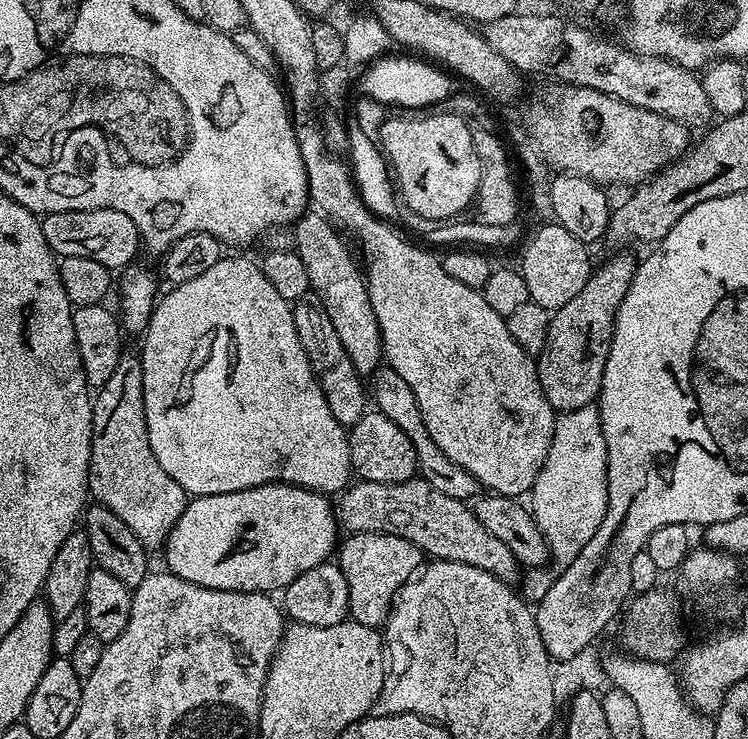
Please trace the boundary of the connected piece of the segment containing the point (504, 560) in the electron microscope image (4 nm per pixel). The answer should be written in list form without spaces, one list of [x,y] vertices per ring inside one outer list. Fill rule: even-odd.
[[[413,478],[401,484],[360,480],[345,487],[344,491],[339,493],[334,504],[334,511],[339,527],[345,533],[389,532],[398,538],[406,538],[406,542],[414,542],[414,546],[418,546],[420,551],[429,557],[450,562],[466,562],[466,566],[478,566],[478,570],[486,570],[499,580],[515,581],[518,561],[514,558],[510,546],[506,546],[506,542],[494,538],[494,534],[490,534],[490,530],[486,530],[486,526],[482,526],[482,522],[478,522],[478,518],[465,501],[446,498],[446,494],[434,490],[430,486],[430,482],[426,482],[422,478]]]

